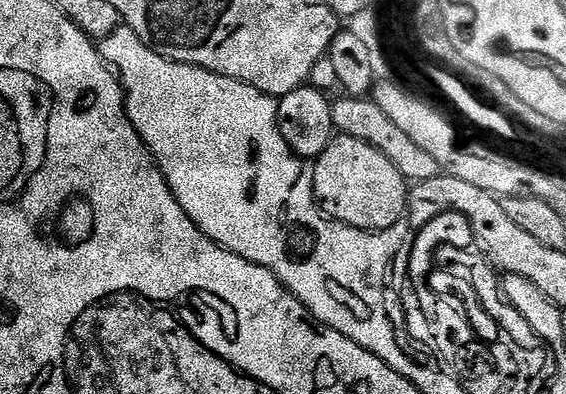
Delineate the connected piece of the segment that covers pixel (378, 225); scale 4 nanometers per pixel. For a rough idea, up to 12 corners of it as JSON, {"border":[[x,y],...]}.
{"border":[[336,135],[314,162],[333,221],[378,231],[409,182],[377,147]]}

